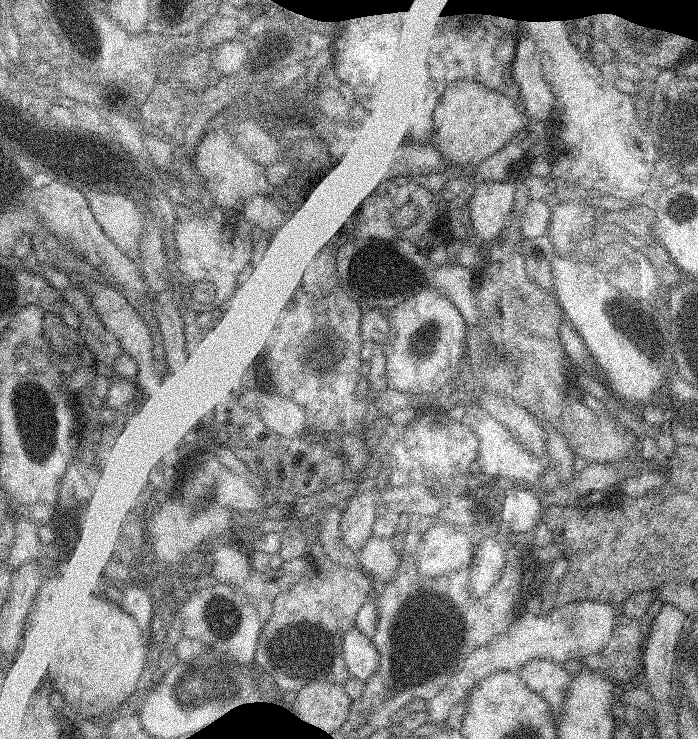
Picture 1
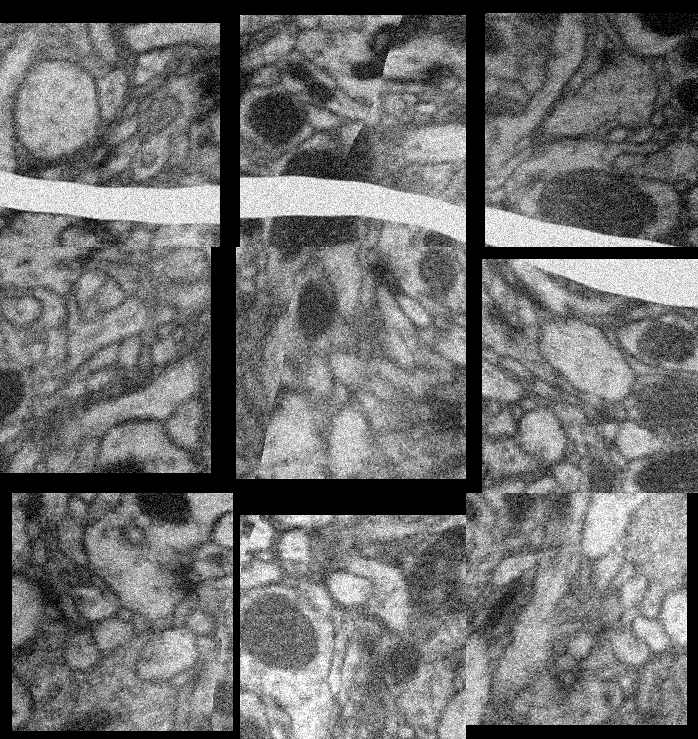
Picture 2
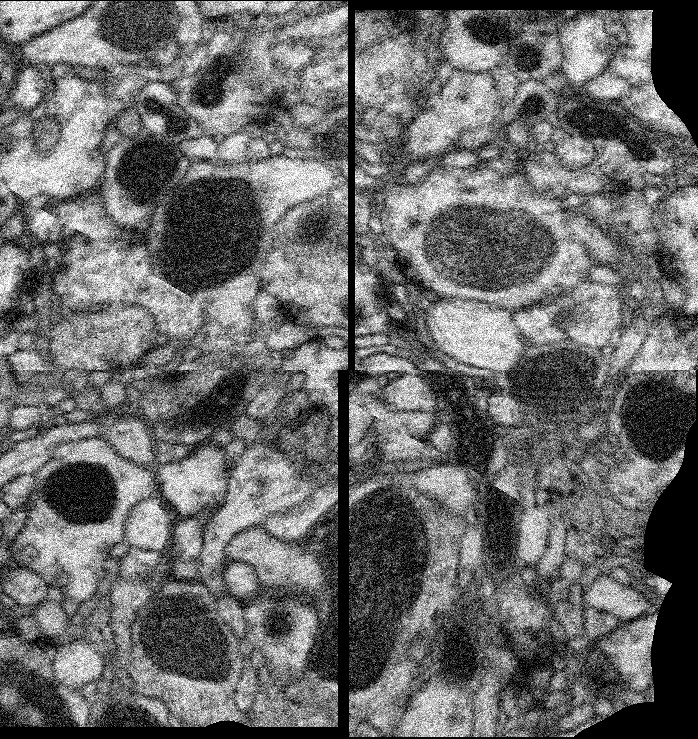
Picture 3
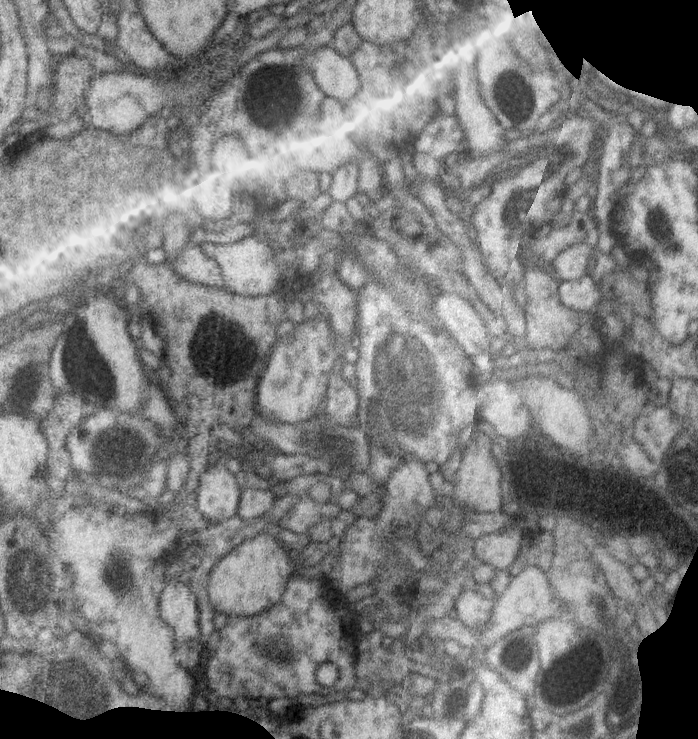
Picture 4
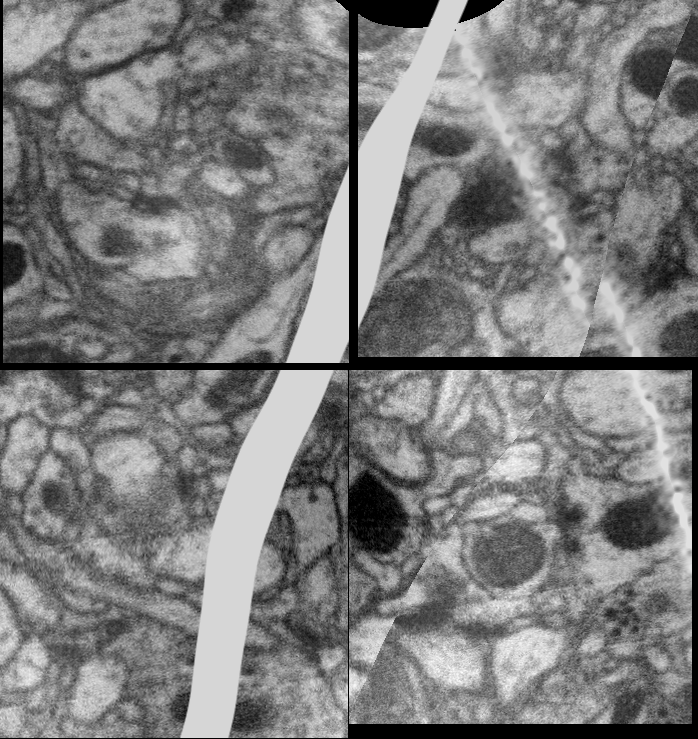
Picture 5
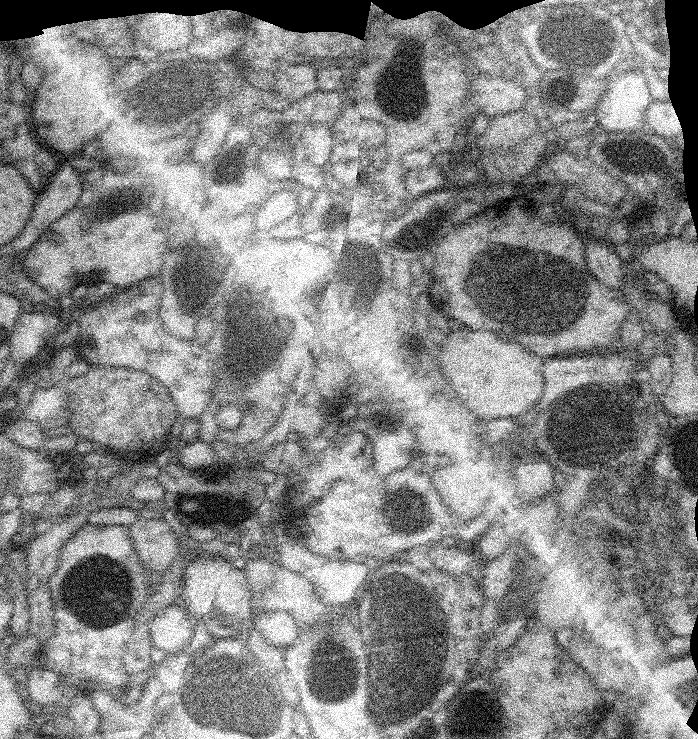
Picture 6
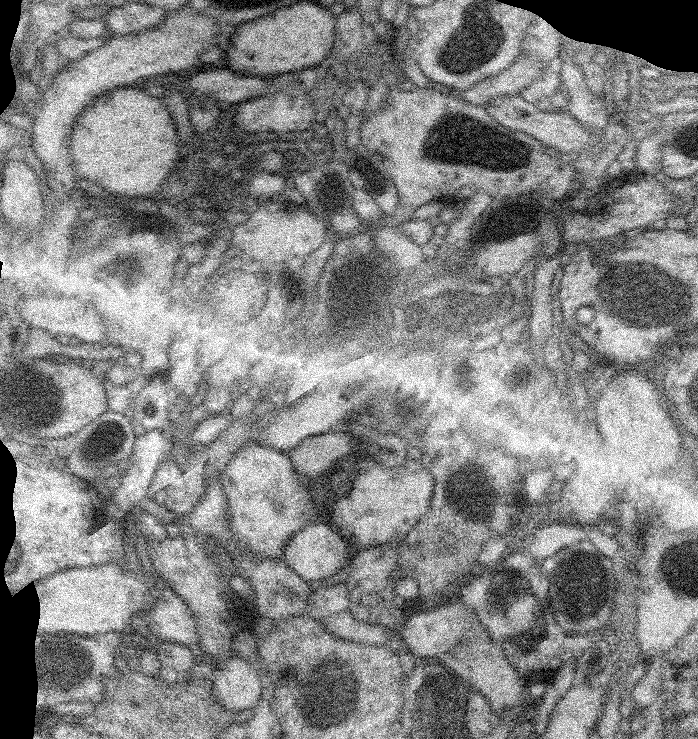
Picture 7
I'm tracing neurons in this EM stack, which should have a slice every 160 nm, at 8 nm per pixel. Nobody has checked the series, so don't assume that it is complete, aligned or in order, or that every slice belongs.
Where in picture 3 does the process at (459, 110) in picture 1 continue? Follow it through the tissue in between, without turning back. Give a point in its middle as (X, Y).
(472, 332)

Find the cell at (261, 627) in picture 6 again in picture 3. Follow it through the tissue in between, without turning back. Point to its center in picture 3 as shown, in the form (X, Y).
(240, 582)

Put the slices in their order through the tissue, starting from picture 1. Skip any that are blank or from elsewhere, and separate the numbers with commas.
1, 4, 5, 7, 2, 3, 6

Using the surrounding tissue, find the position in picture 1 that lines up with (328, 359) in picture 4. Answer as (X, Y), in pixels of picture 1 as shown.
(393, 355)

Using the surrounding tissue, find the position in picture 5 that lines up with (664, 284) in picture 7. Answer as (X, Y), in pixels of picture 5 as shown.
(624, 241)

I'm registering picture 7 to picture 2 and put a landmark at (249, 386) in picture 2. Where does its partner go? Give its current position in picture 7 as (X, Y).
(343, 422)

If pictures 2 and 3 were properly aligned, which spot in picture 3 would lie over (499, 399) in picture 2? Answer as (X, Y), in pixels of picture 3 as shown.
(371, 370)

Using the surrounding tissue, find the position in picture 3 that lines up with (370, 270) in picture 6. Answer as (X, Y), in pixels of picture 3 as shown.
(336, 222)

